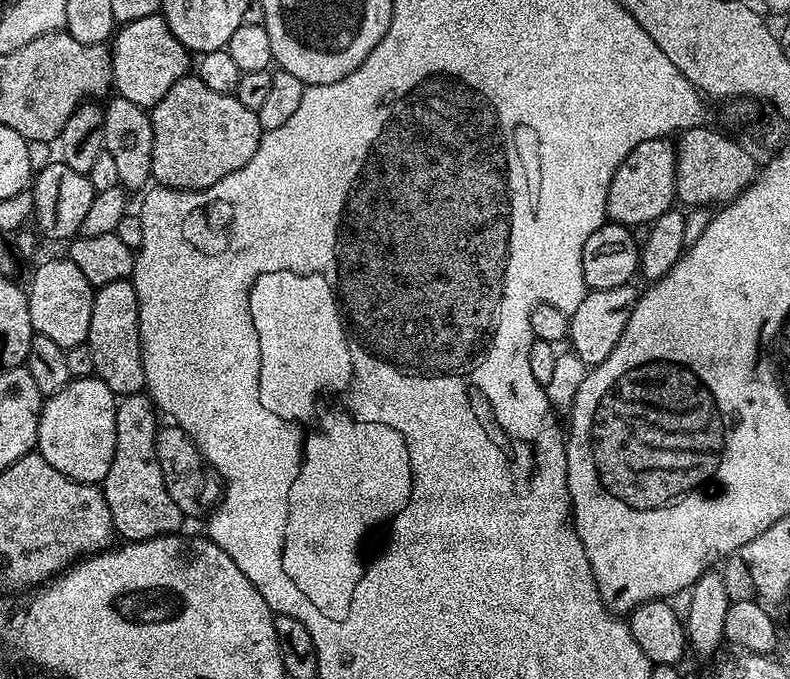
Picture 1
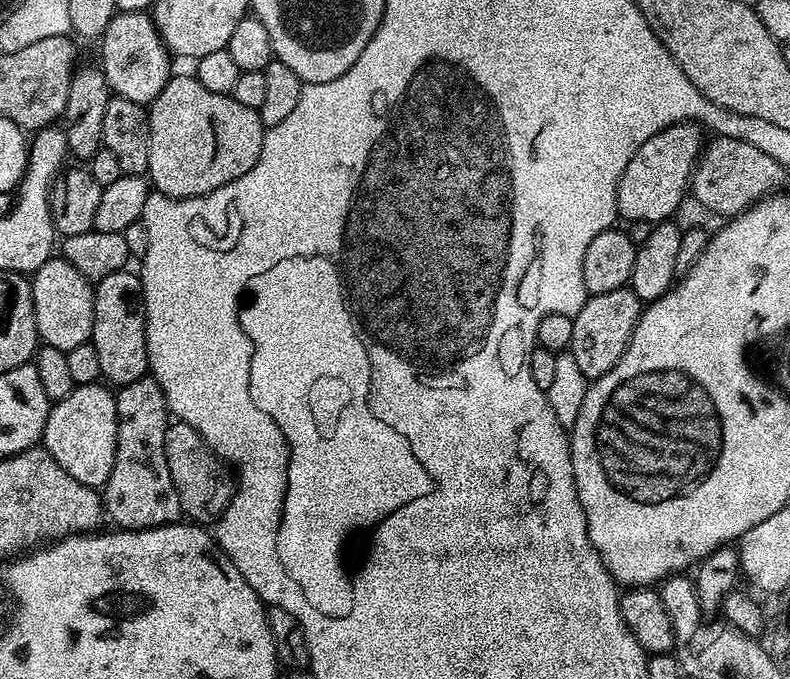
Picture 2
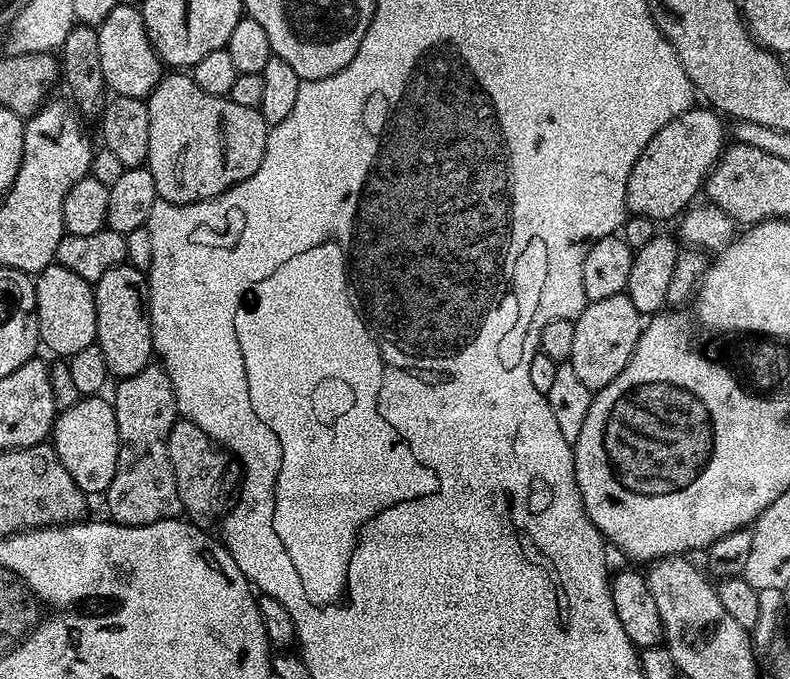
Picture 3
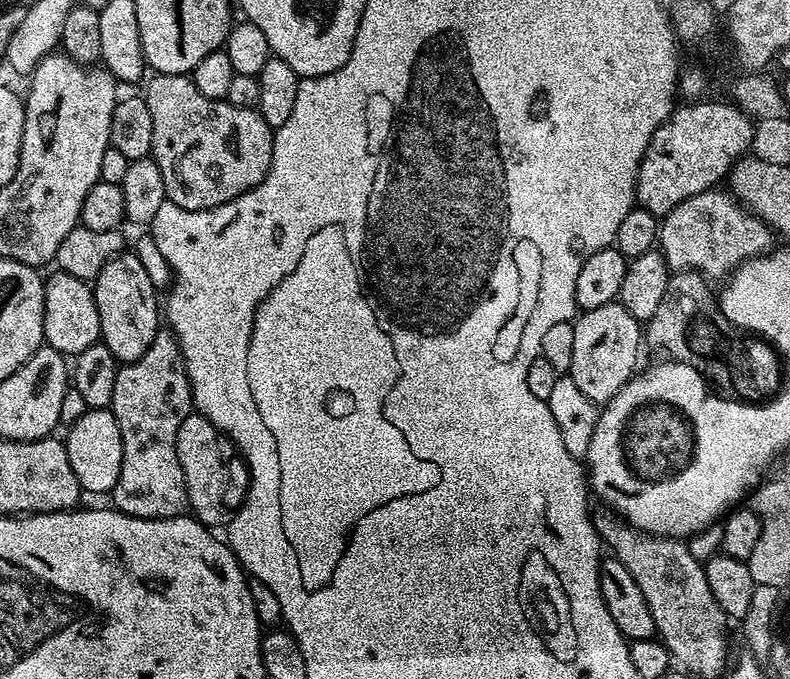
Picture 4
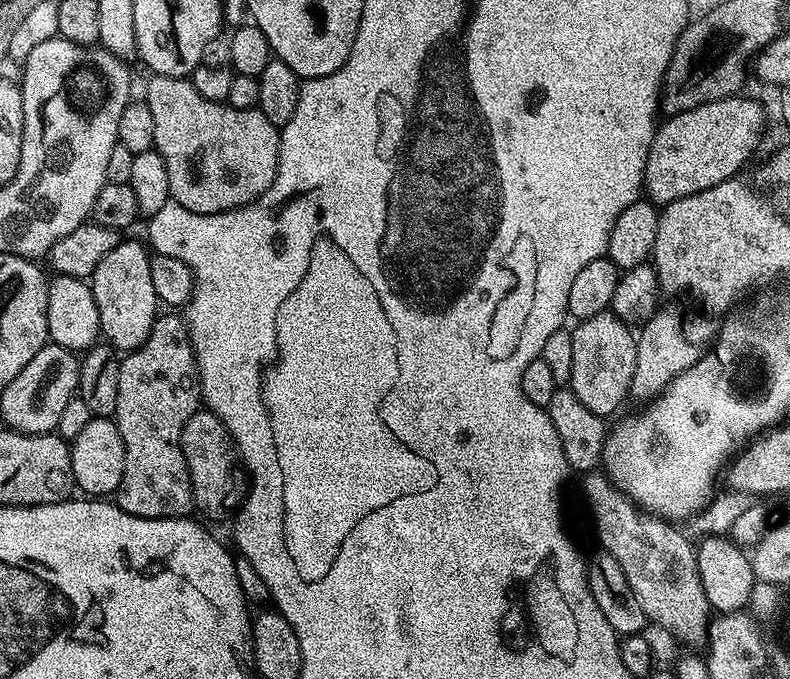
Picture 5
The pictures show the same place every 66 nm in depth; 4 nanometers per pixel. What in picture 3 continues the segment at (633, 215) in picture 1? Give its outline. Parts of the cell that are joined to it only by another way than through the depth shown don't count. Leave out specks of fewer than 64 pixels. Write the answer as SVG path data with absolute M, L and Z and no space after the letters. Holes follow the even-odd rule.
M694 106L689 112L666 122L666 126L646 142L646 150L638 154L638 162L634 162L634 170L630 170L630 182L626 182L626 202L631 215L663 222L671 216L679 217L695 201L692 199L696 192L698 196L726 147L725 121L721 113L708 106L700 107Z

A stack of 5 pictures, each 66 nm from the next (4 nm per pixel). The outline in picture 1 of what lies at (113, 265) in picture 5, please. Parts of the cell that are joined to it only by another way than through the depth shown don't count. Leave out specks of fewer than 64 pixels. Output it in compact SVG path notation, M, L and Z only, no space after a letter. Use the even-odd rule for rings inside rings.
M131 279L110 282L95 289L92 297L90 330L86 341L90 354L94 354L94 375L106 382L118 398L144 392L144 371L142 370L142 350L140 349L140 311L138 294Z

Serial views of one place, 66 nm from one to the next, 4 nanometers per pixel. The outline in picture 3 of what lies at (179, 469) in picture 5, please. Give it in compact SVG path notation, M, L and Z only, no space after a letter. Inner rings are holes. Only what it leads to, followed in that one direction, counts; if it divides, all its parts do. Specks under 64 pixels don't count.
M153 362L148 367L138 370L138 374L125 376L119 381L116 396L111 397L112 409L116 412L118 422L118 466L114 474L114 482L110 482L106 499L108 499L107 515L115 523L126 526L146 526L163 520L174 520L181 515L182 509L178 498L178 482L174 478L174 466L170 466L170 450L168 439L170 430L176 424L176 394L168 371L159 363Z

